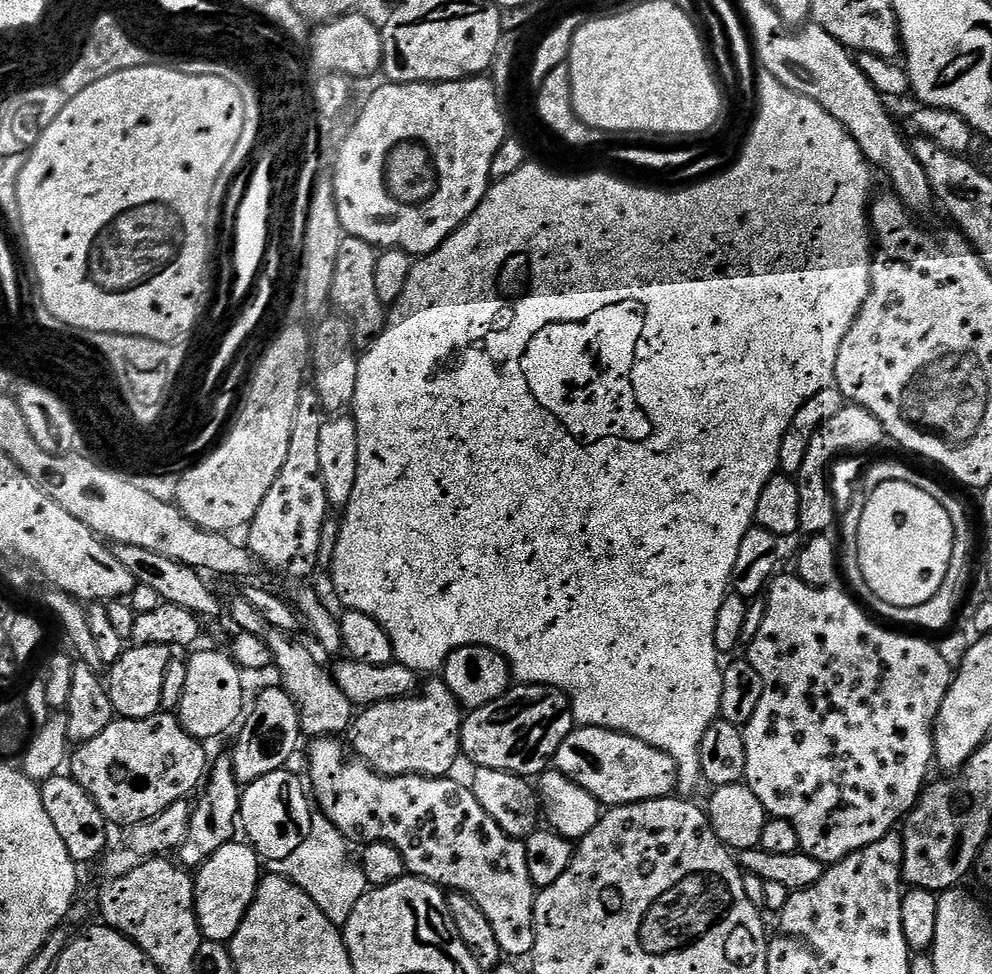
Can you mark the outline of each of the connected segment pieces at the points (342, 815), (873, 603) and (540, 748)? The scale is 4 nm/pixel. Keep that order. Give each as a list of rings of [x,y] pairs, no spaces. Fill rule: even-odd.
[[[316,738],[309,743],[312,745],[307,745],[306,751],[309,758],[309,768],[306,780],[310,785],[310,792],[314,797],[315,807],[319,809],[324,817],[353,845],[392,844],[394,850],[398,850],[398,854],[402,854],[407,875],[415,876],[421,880],[428,880],[441,890],[466,894],[466,898],[470,898],[474,902],[474,906],[478,906],[478,910],[482,910],[482,914],[486,914],[486,918],[490,918],[490,922],[494,926],[494,934],[498,934],[500,949],[509,957],[527,957],[534,946],[536,931],[534,930],[534,914],[532,913],[534,885],[530,878],[528,850],[525,841],[515,840],[514,837],[506,835],[502,830],[502,826],[498,826],[498,822],[494,822],[494,818],[490,818],[490,814],[486,814],[486,810],[482,810],[478,798],[474,798],[472,789],[467,783],[459,784],[458,781],[452,780],[453,778],[445,778],[443,776],[383,776],[381,772],[376,772],[371,766],[364,763],[363,760],[353,758],[350,755],[349,749],[345,747],[345,745],[344,749],[343,746],[339,744],[340,742],[341,741],[336,738]]]
[[[941,495],[939,502],[946,512],[950,514],[952,523],[956,525],[956,537],[954,538],[954,546],[952,547],[952,561],[948,567],[946,578],[942,582],[938,594],[934,594],[934,598],[930,598],[930,602],[926,602],[922,606],[899,608],[898,606],[890,606],[890,602],[882,602],[882,598],[873,595],[869,596],[866,600],[867,607],[881,621],[889,620],[889,622],[884,621],[889,625],[899,626],[904,630],[919,630],[921,633],[944,632],[951,626],[952,619],[956,616],[956,607],[959,606],[960,599],[963,598],[964,591],[968,588],[968,579],[972,576],[972,524],[967,520],[968,512],[962,505],[955,504],[948,496]],[[896,624],[901,624],[901,626]],[[916,628],[921,628],[921,630]]]
[[[517,683],[502,698],[481,708],[473,708],[464,716],[464,724],[460,727],[460,746],[463,755],[469,756],[476,768],[502,770],[515,776],[536,778],[540,773],[549,771],[556,759],[558,746],[562,746],[573,727],[572,703],[565,692],[545,684]]]

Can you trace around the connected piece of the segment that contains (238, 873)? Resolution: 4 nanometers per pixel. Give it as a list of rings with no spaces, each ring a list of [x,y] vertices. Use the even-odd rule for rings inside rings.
[[[233,842],[222,846],[218,850],[214,850],[214,854],[200,865],[194,876],[196,881],[196,917],[198,918],[201,937],[205,941],[222,945],[227,945],[232,941],[238,926],[242,926],[242,918],[246,918],[246,914],[254,902],[254,894],[262,879],[260,866],[262,866],[260,855],[248,842],[242,842],[242,844]]]

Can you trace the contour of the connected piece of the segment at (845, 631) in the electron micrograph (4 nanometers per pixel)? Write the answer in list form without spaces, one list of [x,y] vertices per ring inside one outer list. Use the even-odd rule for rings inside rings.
[[[777,575],[769,583],[766,589],[766,607],[762,626],[756,637],[747,645],[746,659],[754,666],[754,670],[758,670],[758,674],[762,674],[764,689],[762,699],[758,701],[758,711],[742,729],[746,742],[744,780],[748,788],[754,790],[754,794],[758,794],[758,802],[762,802],[769,817],[776,819],[777,816],[778,819],[785,820],[786,823],[792,824],[793,830],[796,831],[791,832],[788,828],[775,828],[775,826],[764,828],[760,839],[760,848],[763,851],[770,854],[794,854],[802,851],[818,863],[831,866],[840,860],[845,860],[850,854],[878,842],[886,833],[893,831],[916,807],[916,802],[920,799],[920,794],[929,779],[927,778],[928,767],[933,767],[934,764],[936,715],[939,714],[948,687],[952,684],[954,668],[953,665],[948,665],[947,658],[934,645],[919,640],[919,638],[924,639],[919,635],[901,634],[899,631],[881,626],[863,607],[860,609],[846,593],[839,592],[839,587],[815,588],[801,580],[799,575],[791,575]]]

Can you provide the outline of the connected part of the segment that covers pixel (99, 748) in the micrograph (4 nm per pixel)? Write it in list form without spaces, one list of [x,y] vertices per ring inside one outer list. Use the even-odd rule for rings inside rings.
[[[161,710],[145,720],[116,718],[98,734],[98,738],[90,738],[90,742],[79,745],[71,753],[70,775],[90,798],[94,798],[98,810],[102,810],[109,822],[131,826],[162,814],[174,806],[174,802],[188,800],[191,792],[201,787],[210,768],[208,752],[204,748],[207,747],[181,726],[179,715]]]

